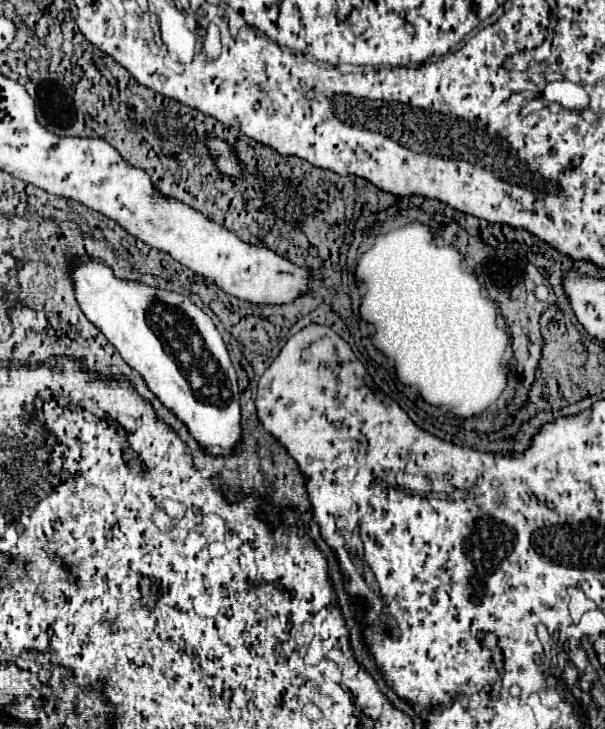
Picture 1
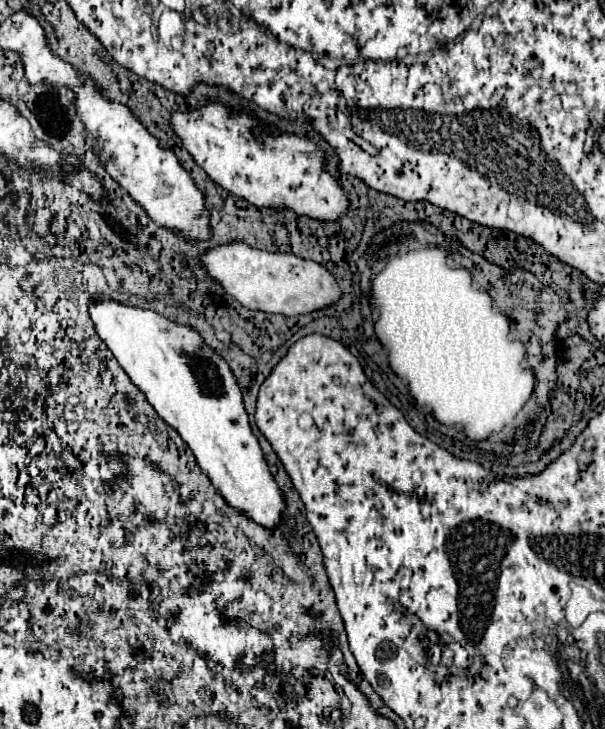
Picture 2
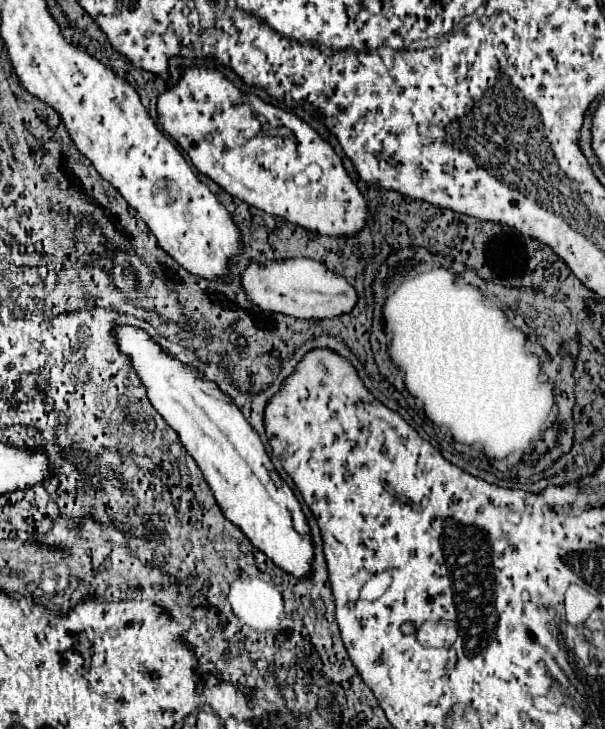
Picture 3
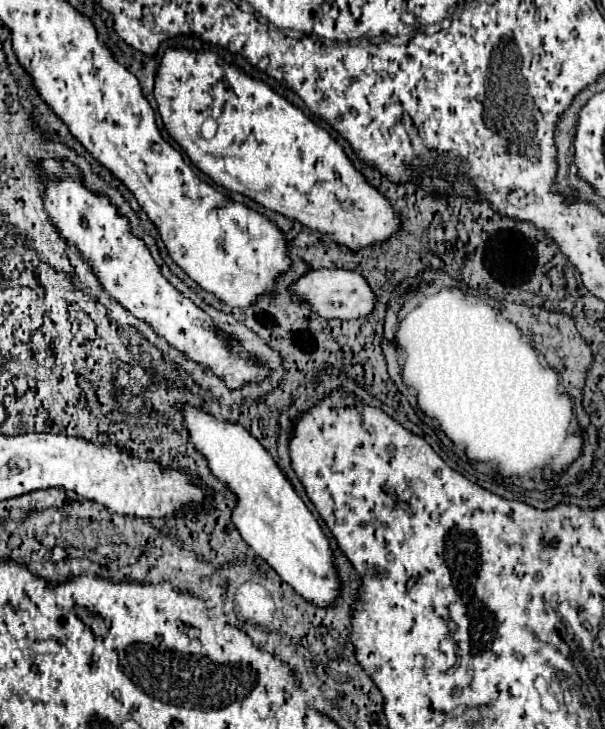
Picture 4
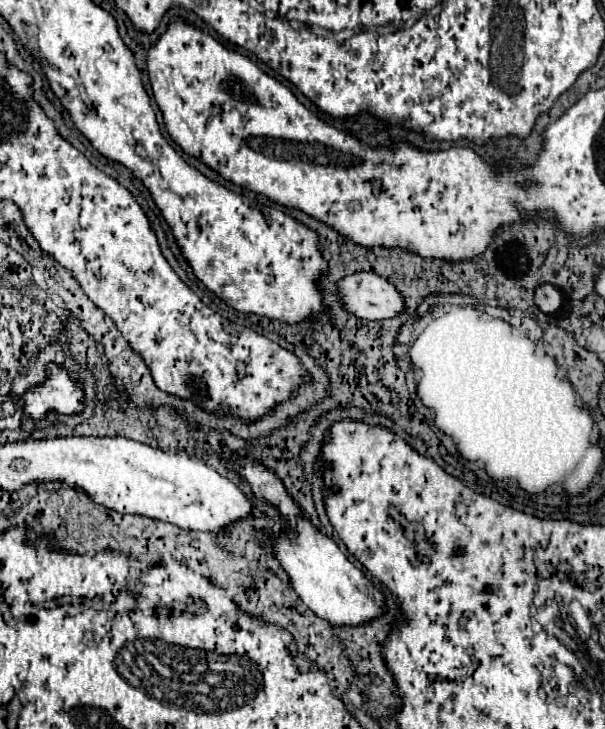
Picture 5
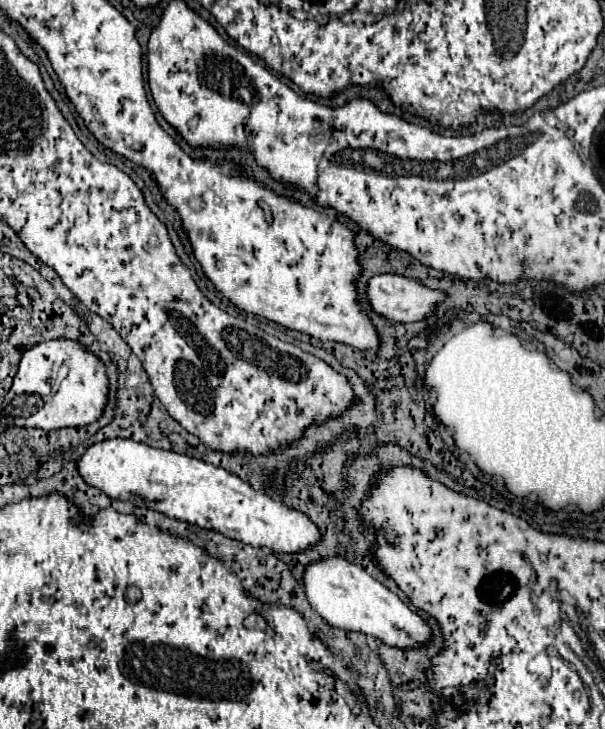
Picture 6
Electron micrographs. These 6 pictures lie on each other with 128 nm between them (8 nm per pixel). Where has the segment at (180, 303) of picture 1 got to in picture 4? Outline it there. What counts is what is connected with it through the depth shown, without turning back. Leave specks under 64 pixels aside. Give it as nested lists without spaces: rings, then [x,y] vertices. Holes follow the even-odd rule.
[[[190,404],[182,406],[182,416],[190,442],[206,458],[210,472],[236,496],[232,522],[244,542],[308,602],[320,608],[330,606],[332,598],[338,594],[340,582],[336,580],[336,570],[332,566],[328,538],[292,484],[284,478],[274,458],[236,422],[220,422],[212,414]]]

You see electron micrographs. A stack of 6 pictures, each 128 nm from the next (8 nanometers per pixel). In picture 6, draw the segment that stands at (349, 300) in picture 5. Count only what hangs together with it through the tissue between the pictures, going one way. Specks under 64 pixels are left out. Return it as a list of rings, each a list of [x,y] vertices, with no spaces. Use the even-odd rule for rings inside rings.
[[[380,274],[380,276],[372,276],[372,280],[368,280],[366,284],[366,296],[368,302],[372,306],[372,310],[392,322],[416,322],[416,320],[424,320],[428,314],[434,312],[436,304],[440,300],[444,300],[444,292],[440,290],[430,290],[426,286],[422,286],[418,280],[412,278],[404,278],[398,274]]]

